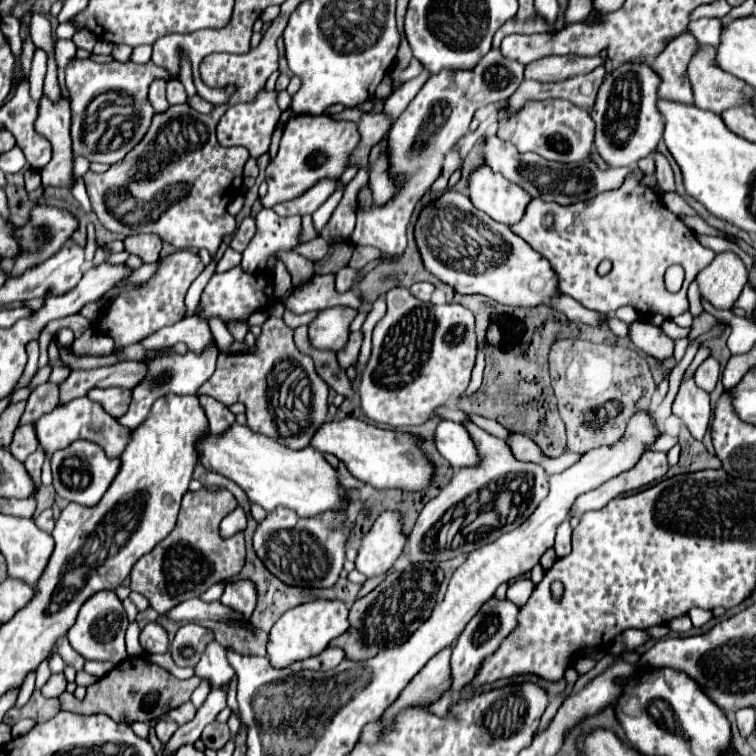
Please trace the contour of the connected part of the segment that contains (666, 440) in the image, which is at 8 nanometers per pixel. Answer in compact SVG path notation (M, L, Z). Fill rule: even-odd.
M663 433L663 435L661 435L661 437L659 437L659 439L657 439L649 449L653 449L653 451L665 451L665 453L667 453L675 443L677 443L677 439L675 439L675 437L671 437L671 435Z

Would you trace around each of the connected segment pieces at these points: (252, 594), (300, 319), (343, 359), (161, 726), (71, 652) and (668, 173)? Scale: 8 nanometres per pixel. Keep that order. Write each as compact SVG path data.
M233 581L225 587L221 603L241 611L245 617L251 617L257 603L257 589L251 581Z
M285 309L285 315L283 315L283 319L285 319L285 323L289 325L289 327L299 327L301 323L309 323L309 321L313 321L313 317L315 317L315 313L309 313L309 315L295 315L293 311L289 311L289 309Z
M355 331L349 335L349 341L345 343L345 351L341 351L337 355L339 367L341 369L349 369L357 365L357 357L359 357L359 349L361 349L361 331Z
M163 717L163 719L159 719L157 721L157 725L155 725L155 731L157 731L157 737L159 737L159 741L165 745L167 741L169 741L169 737L177 731L177 723L175 721L171 721L171 719L167 719L167 717Z
M63 637L61 641L59 641L59 645L57 645L57 653L63 657L63 661L67 663L67 665L71 665L71 667L75 667L77 671L81 671L83 669L83 663L85 663L85 659L69 645L69 641Z
M653 153L655 155L655 163L657 163L657 187L661 189L661 193L669 193L675 191L675 183L673 183L673 171L667 163L667 159L661 153Z

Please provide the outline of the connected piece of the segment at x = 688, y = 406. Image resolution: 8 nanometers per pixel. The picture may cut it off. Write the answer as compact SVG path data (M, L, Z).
M693 377L685 379L679 387L679 393L673 401L673 415L681 417L687 429L695 439L703 439L703 435L709 429L711 421L711 407L709 407L709 395L699 389L693 381Z

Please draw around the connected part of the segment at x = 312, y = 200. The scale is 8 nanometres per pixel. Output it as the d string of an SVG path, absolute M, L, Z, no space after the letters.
M321 179L317 181L311 189L307 189L303 195L291 199L291 201L283 201L275 205L275 213L279 217L289 217L289 215L309 215L313 213L321 203L325 203L331 193L337 189L339 181L337 179Z

